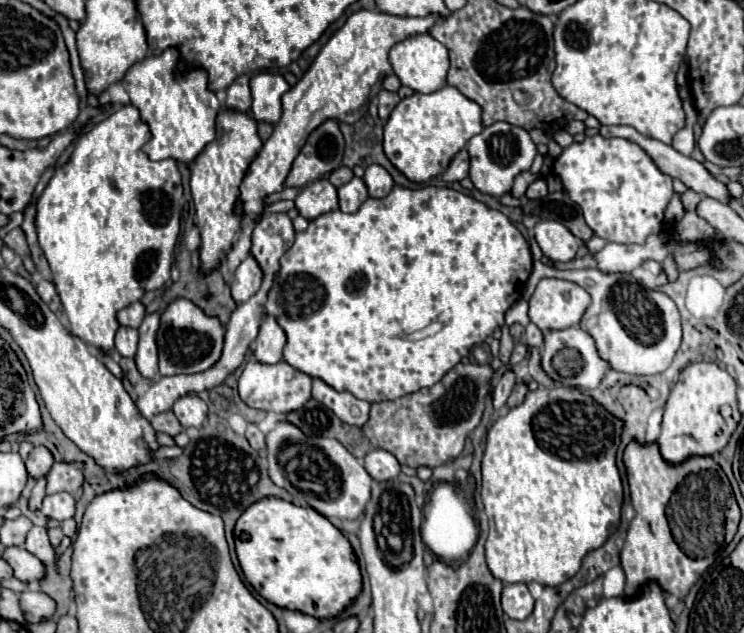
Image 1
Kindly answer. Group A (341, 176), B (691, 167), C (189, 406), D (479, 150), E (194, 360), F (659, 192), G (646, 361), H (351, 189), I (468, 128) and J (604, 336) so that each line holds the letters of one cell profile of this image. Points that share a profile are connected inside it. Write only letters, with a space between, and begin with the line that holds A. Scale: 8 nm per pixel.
A
B
C
D
E
F
G J
H
I

